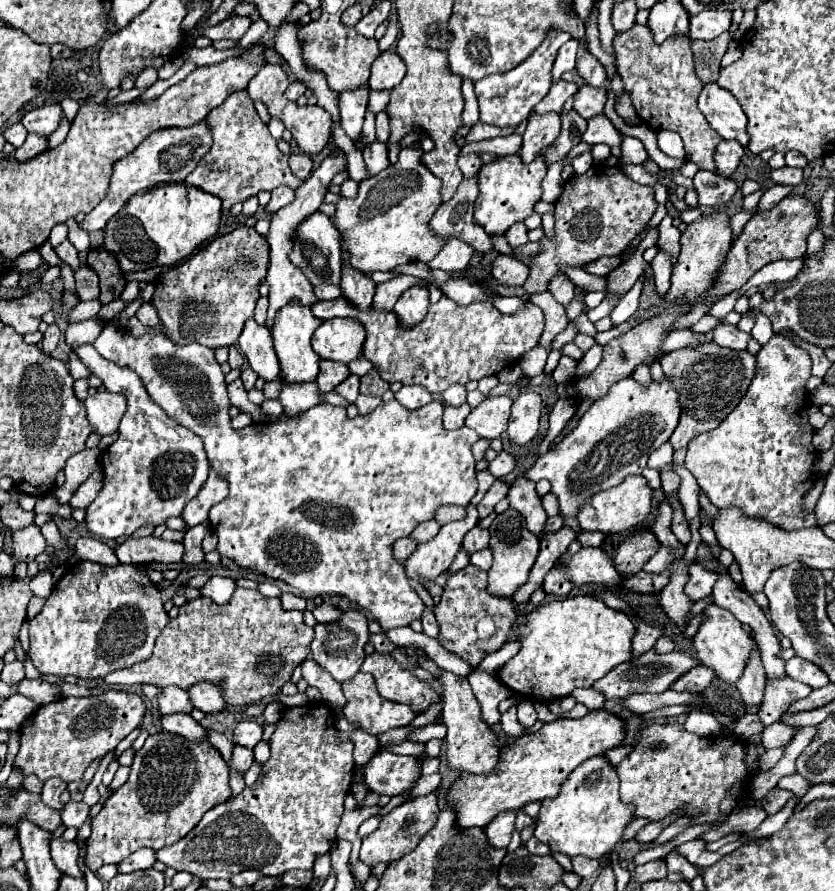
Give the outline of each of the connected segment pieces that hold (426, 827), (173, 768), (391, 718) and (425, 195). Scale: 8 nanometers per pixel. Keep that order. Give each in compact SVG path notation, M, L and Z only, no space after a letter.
M434 793L416 797L412 801L406 801L398 807L394 807L386 817L380 819L378 829L362 839L360 859L370 867L376 867L378 863L390 865L390 863L400 861L404 855L414 851L418 847L418 843L422 841L422 837L436 825L438 813L440 813L440 807L438 807L438 797Z
M166 731L154 733L146 739L144 747L136 751L128 781L120 789L114 789L102 805L102 811L92 817L92 835L86 839L86 863L96 873L106 863L124 861L140 847L150 847L158 851L166 845L172 845L180 841L186 833L190 833L200 817L208 809L212 809L212 805L224 803L230 795L232 789L228 783L228 765L216 747L212 747L208 741L194 743Z
M356 673L356 677L352 681L348 681L348 685L342 685L342 691L344 691L344 697L346 697L346 705L342 709L344 717L358 725L362 731L366 733L372 733L372 735L378 735L378 733L384 733L392 727L400 727L400 725L408 725L414 721L416 713L412 709L412 705L404 705L404 703L396 703L396 701L388 701L388 699L382 699L378 689L376 689L376 683L374 683L374 677L368 675L368 673Z
M404 147L394 165L360 181L360 191L354 201L342 197L336 203L332 221L342 235L342 249L352 253L352 267L364 273L390 271L396 265L412 261L428 263L438 255L444 243L434 237L428 221L440 205L440 179L422 163L422 149Z

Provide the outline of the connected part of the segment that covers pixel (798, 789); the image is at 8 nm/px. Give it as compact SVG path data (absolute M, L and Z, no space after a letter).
M798 773L783 777L777 784L778 788L791 791L799 799L803 798L810 786L810 783Z

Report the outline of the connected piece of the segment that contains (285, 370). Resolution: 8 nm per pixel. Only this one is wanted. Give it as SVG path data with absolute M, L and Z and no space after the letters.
M290 301L284 305L274 319L272 325L272 337L274 337L274 349L280 361L282 377L290 383L304 383L304 381L314 381L318 377L318 363L320 357L312 351L310 347L310 337L316 331L316 327L322 323L322 319L314 317L310 305L302 305L300 301Z

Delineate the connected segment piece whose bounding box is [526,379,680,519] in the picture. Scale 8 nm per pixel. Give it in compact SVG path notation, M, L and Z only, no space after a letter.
M622 379L610 387L606 397L592 403L570 435L536 459L526 471L526 477L534 482L542 477L548 479L560 503L560 517L576 517L580 507L590 501L594 493L620 485L628 475L640 475L650 453L670 439L678 417L678 393L668 379L662 383L652 381L648 387L642 387L634 379Z

